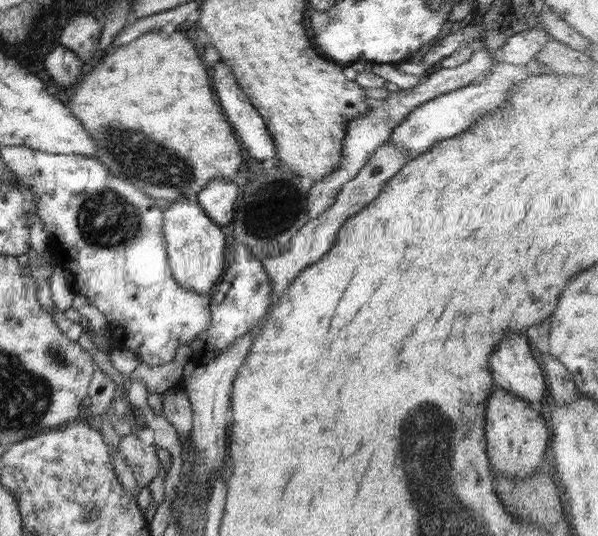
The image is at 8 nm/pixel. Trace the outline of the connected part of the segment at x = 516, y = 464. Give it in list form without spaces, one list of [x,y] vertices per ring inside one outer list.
[[[496,387],[487,398],[485,410],[486,451],[492,473],[523,479],[531,475],[536,469],[543,467],[541,462],[545,457],[547,441],[549,441],[549,429],[547,429],[546,421],[537,406]]]

